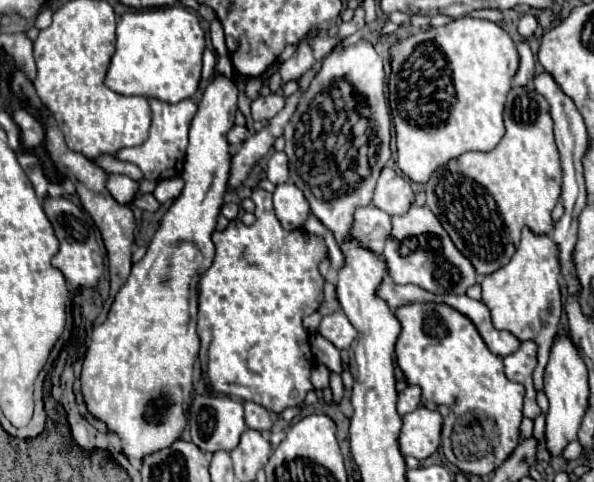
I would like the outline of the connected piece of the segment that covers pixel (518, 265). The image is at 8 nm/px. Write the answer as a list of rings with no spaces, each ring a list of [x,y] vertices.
[[[523,229],[519,249],[513,259],[499,271],[481,279],[481,301],[491,311],[493,327],[513,333],[519,341],[535,341],[539,345],[539,363],[533,373],[535,389],[543,389],[543,371],[549,359],[553,337],[561,327],[561,287],[559,287],[559,263],[557,247],[547,235],[535,235]]]

